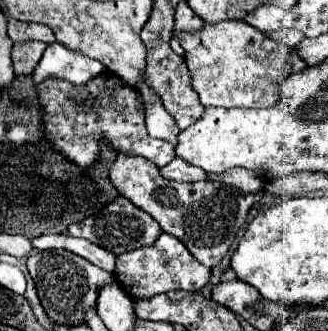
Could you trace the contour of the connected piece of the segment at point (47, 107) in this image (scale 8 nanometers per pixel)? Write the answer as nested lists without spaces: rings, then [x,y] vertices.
[[[102,72],[96,78],[88,80],[86,84],[70,84],[70,82],[60,80],[60,78],[46,78],[42,84],[36,86],[36,96],[38,96],[40,108],[44,110],[44,116],[42,116],[44,138],[50,140],[50,144],[54,146],[54,150],[58,154],[62,154],[66,160],[78,164],[80,168],[90,168],[96,164],[96,160],[100,160],[100,142],[102,140],[110,142],[110,146],[120,154],[142,156],[160,168],[166,166],[168,162],[172,162],[176,156],[172,150],[172,144],[166,144],[164,140],[150,138],[146,124],[144,124],[144,108],[140,104],[142,100],[140,100],[136,88],[124,84],[112,72]]]

